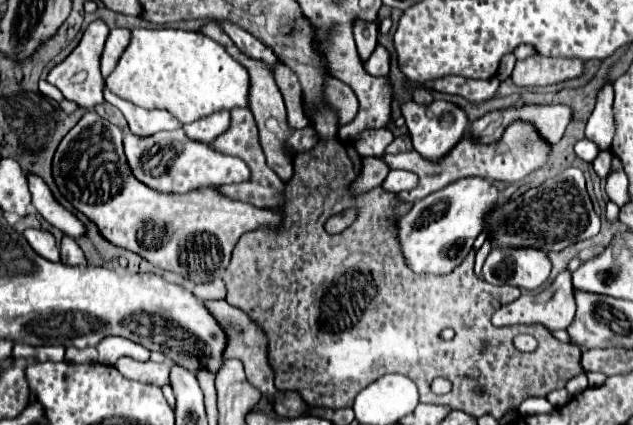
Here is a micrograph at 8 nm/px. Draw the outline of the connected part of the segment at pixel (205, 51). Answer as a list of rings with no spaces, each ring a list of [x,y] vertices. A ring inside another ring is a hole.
[[[133,29],[133,37],[113,73],[105,79],[109,91],[145,109],[165,109],[181,123],[217,111],[249,107],[249,71],[223,45],[197,31]]]

